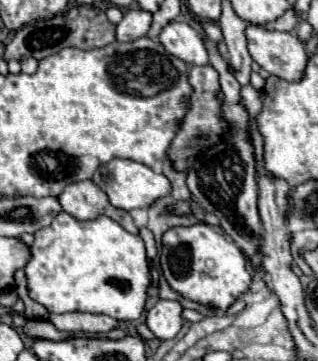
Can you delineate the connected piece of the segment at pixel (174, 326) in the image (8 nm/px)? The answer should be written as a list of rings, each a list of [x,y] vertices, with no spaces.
[[[158,299],[156,305],[146,315],[146,325],[158,339],[162,339],[162,341],[174,339],[184,323],[180,313],[182,313],[182,307],[178,301]]]

